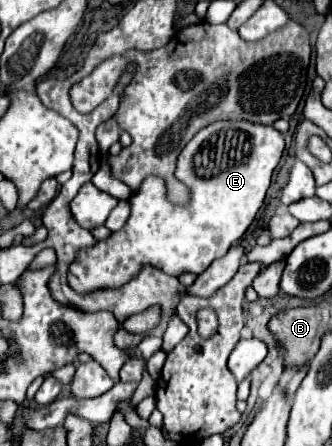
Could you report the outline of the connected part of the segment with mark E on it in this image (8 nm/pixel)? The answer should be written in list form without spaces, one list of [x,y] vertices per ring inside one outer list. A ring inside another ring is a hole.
[[[219,120],[205,126],[177,158],[175,178],[183,182],[191,194],[187,206],[169,202],[165,182],[157,176],[149,176],[141,184],[141,190],[129,198],[131,216],[125,228],[81,252],[69,268],[69,284],[81,294],[121,286],[133,278],[143,264],[153,264],[175,278],[185,272],[205,272],[215,258],[227,254],[253,222],[263,206],[283,150],[285,140],[273,126],[245,120]]]

